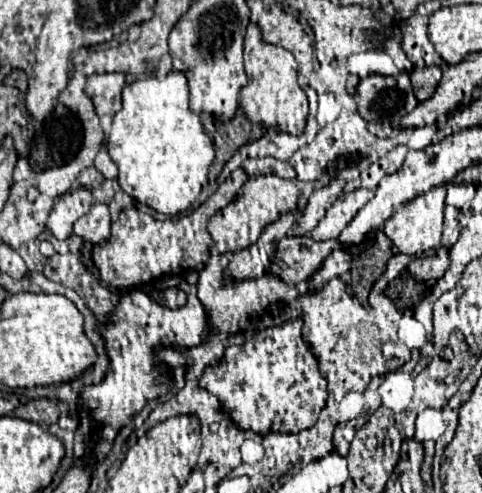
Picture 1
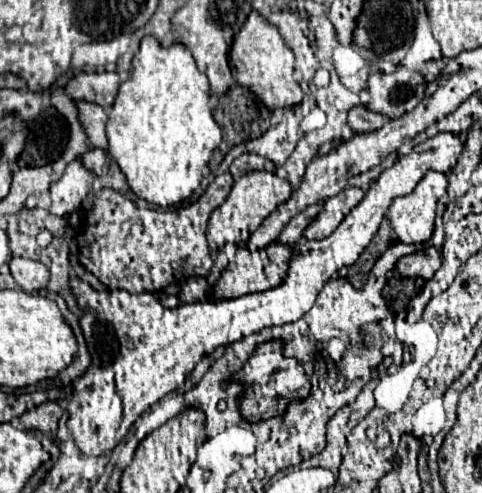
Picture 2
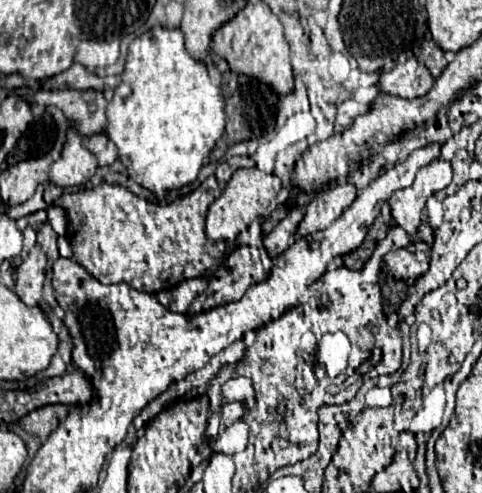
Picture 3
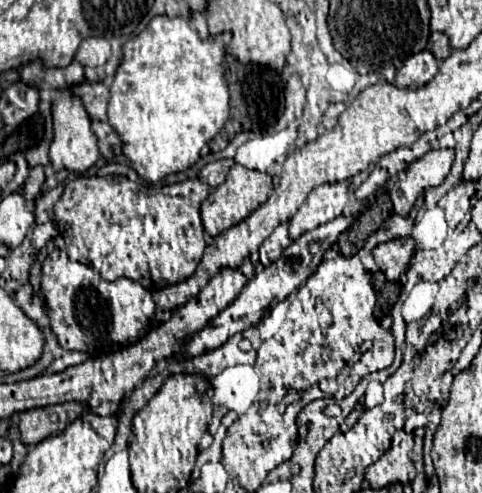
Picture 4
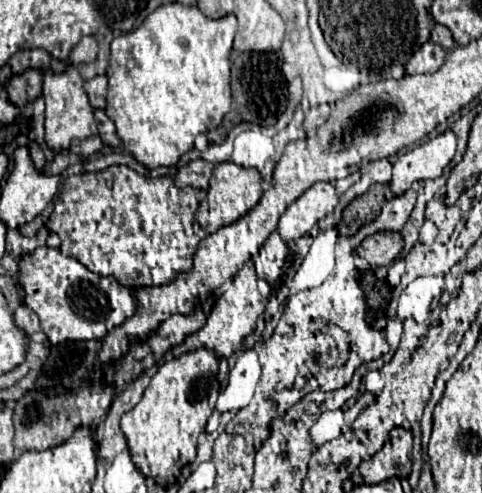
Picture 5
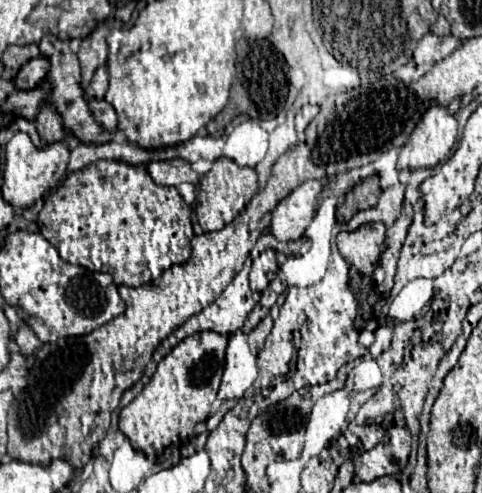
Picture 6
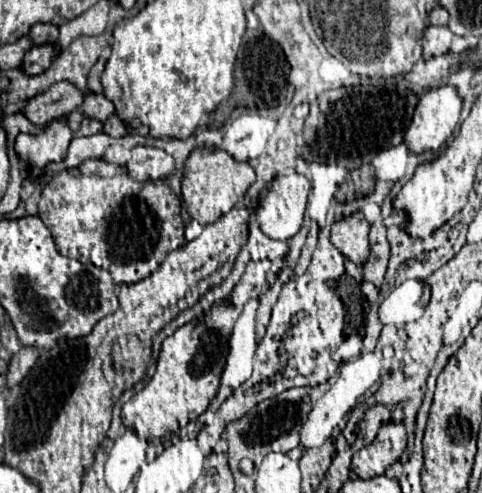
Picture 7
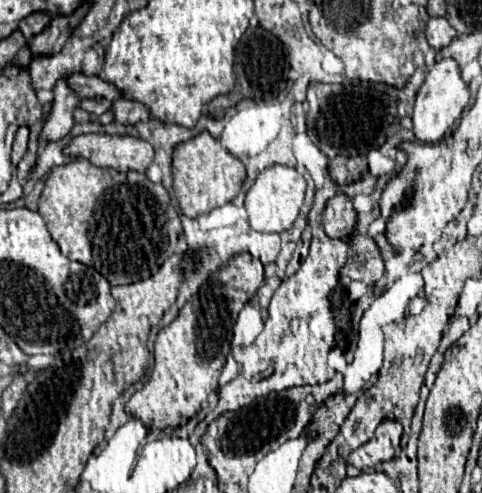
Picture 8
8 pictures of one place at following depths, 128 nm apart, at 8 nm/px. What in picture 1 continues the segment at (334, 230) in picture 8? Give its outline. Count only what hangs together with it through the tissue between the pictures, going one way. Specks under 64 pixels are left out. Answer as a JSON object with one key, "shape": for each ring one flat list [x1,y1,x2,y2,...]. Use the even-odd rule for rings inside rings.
{"shape":[[438,248,438,252,430,258,412,260,408,264,408,270,416,280,440,280,440,276,444,276,448,270,448,264,448,248]]}

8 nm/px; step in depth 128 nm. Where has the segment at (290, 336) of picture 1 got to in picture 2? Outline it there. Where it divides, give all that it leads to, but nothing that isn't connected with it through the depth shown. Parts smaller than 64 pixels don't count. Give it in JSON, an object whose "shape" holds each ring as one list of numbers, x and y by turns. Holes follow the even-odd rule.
{"shape":[[268,340,264,344,258,344,244,368,230,378,244,386,244,392,238,396,238,404,242,418,250,424,282,416,288,410,288,404,292,404,292,400,306,400,310,396,312,384,310,376,304,372,304,366,296,358,288,358,282,352,284,340]]}

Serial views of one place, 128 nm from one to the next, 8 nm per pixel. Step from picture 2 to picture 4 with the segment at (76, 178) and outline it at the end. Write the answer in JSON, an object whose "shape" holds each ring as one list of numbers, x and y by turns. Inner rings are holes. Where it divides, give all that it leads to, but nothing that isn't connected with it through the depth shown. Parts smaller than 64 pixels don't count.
{"shape":[[60,90,60,94,52,104,52,116,54,116,54,142,50,146,52,168,76,172,76,174,82,174,88,168,92,168,100,158,100,152,96,146,96,136,90,130,90,118,82,108,80,98,72,96,70,90]]}

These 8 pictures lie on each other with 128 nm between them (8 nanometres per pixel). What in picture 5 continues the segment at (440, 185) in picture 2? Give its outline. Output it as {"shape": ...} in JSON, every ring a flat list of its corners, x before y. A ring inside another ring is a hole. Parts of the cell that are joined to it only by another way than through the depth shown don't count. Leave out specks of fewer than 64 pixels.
{"shape":[[452,132,440,134,418,148,402,154,394,166,390,190,394,196,406,192,418,180,434,180,450,164,456,152,456,136]]}

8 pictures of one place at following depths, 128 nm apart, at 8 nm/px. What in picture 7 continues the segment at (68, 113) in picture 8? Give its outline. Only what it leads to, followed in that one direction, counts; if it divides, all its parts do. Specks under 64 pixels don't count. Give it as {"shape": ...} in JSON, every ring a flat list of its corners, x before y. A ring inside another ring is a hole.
{"shape":[[64,118,54,120,46,126,42,134,18,134,14,142,14,150,20,162,26,162,30,170,44,170,52,162,60,162,66,158,68,146,72,140,72,132]]}

